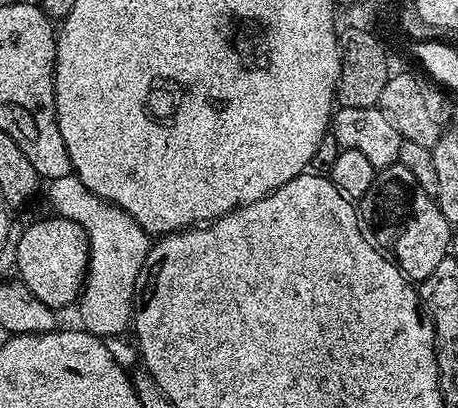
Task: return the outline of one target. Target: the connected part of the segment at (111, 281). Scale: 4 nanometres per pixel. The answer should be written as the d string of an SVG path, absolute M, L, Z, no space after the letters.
M71 172L59 178L49 179L44 194L54 205L53 213L59 218L67 218L84 228L90 242L90 259L86 265L86 276L82 293L76 303L76 311L82 317L81 329L97 334L103 340L110 340L113 334L122 334L131 329L136 295L140 290L140 279L146 268L146 257L152 245L151 235L128 212L119 206L97 198Z

